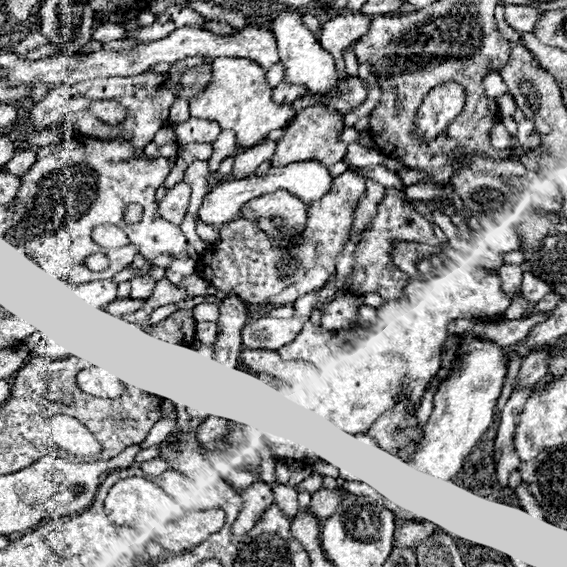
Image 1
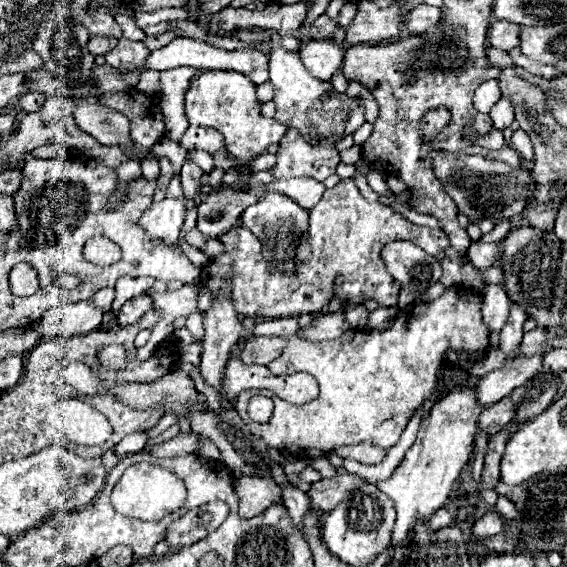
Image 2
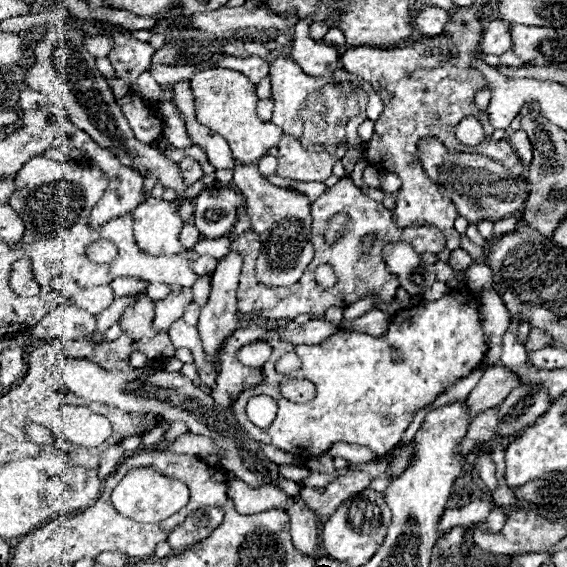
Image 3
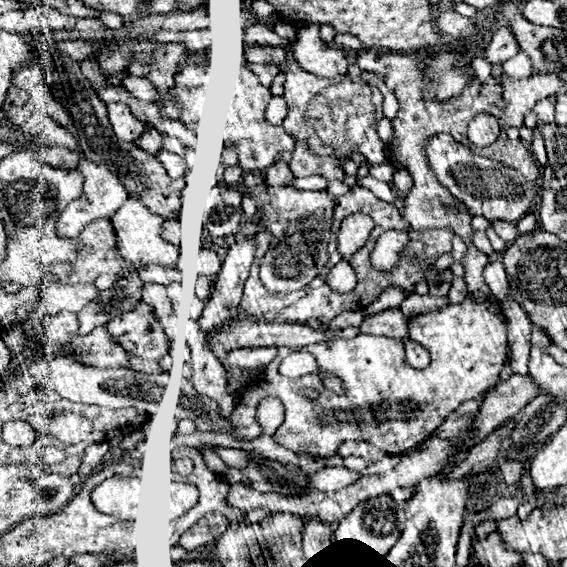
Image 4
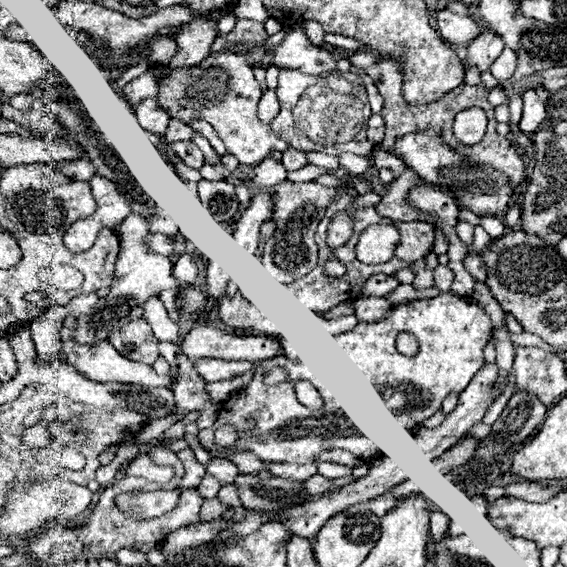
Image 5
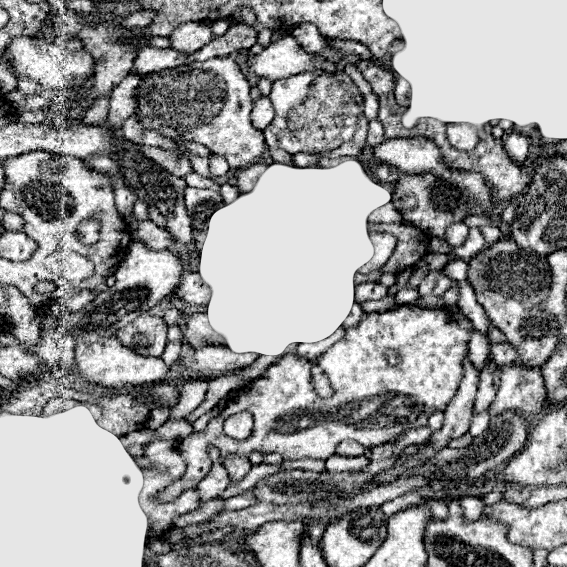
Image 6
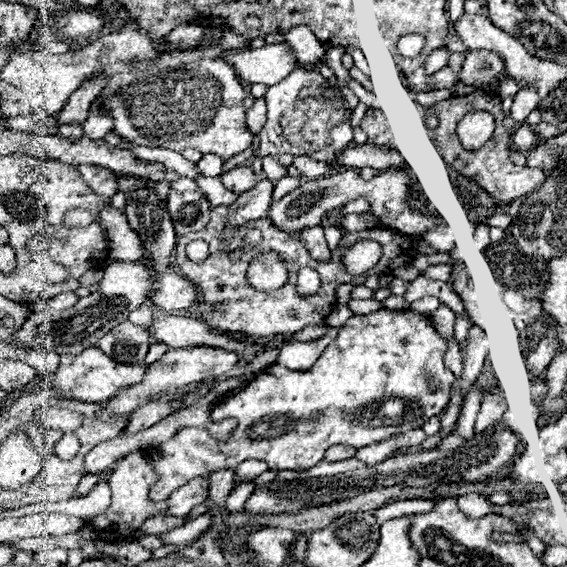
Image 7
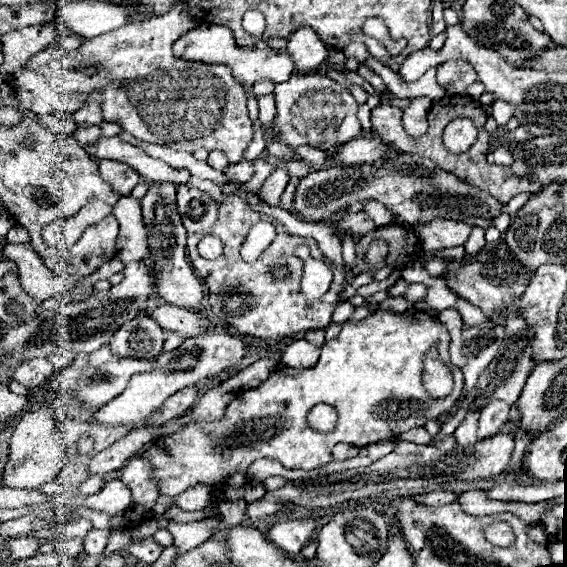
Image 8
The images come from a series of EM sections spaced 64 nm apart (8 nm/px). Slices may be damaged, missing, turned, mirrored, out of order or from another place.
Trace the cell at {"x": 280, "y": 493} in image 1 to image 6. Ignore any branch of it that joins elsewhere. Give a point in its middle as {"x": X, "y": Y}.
{"x": 313, "y": 565}

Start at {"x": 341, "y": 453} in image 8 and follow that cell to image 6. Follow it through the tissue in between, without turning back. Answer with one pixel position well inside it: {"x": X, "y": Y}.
{"x": 346, "y": 448}

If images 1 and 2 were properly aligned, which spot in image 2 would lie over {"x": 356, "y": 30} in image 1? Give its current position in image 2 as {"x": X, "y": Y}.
{"x": 343, "y": 56}

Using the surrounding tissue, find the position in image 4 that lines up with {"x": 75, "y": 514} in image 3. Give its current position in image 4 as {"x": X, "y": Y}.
{"x": 49, "y": 512}

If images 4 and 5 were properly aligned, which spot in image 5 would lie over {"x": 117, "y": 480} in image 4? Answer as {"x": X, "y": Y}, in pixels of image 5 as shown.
{"x": 129, "y": 485}

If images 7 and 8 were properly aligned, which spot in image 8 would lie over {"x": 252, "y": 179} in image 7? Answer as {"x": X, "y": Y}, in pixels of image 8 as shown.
{"x": 262, "y": 175}

